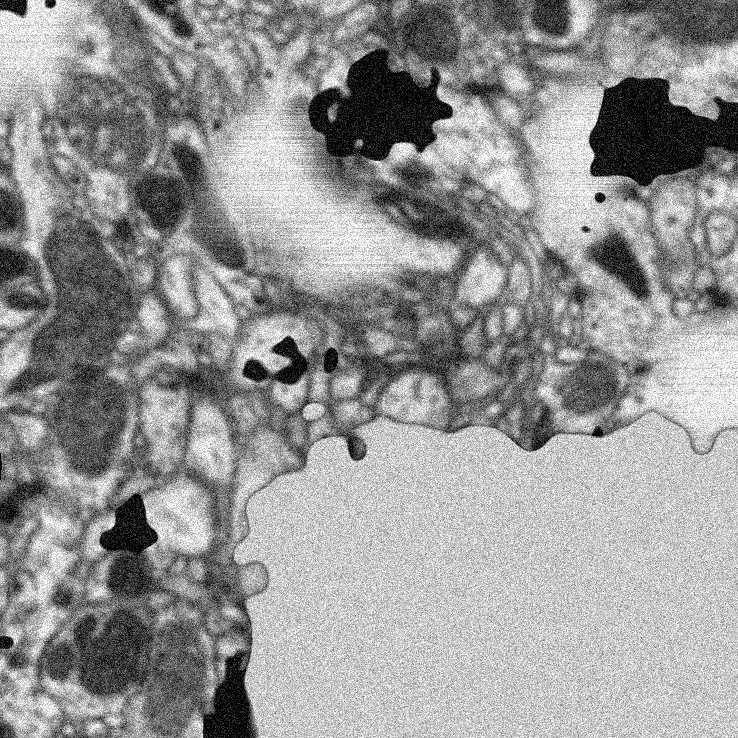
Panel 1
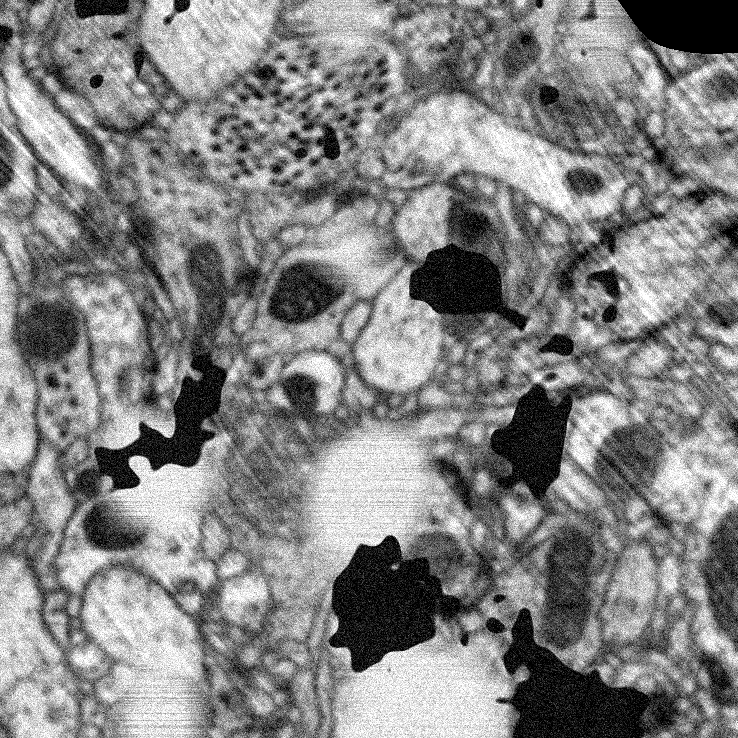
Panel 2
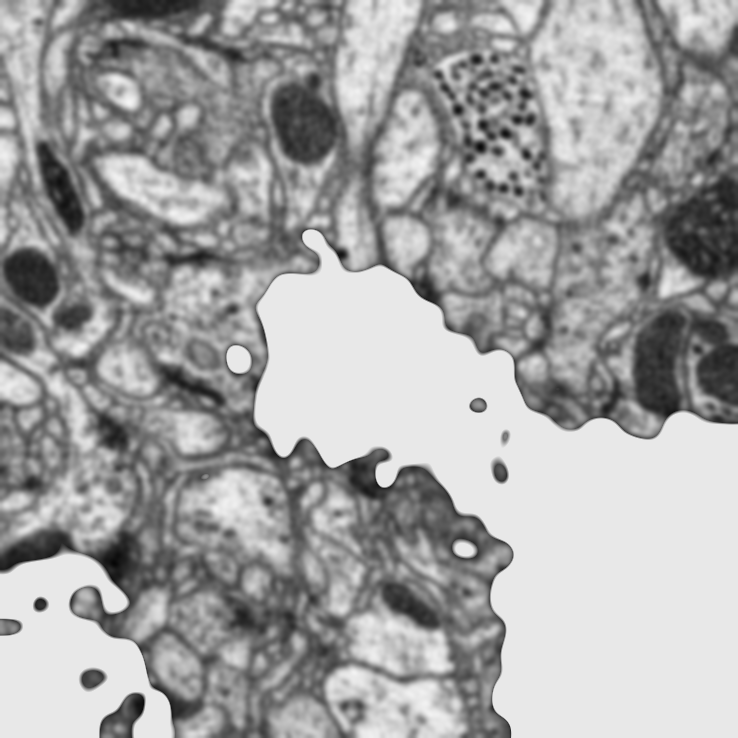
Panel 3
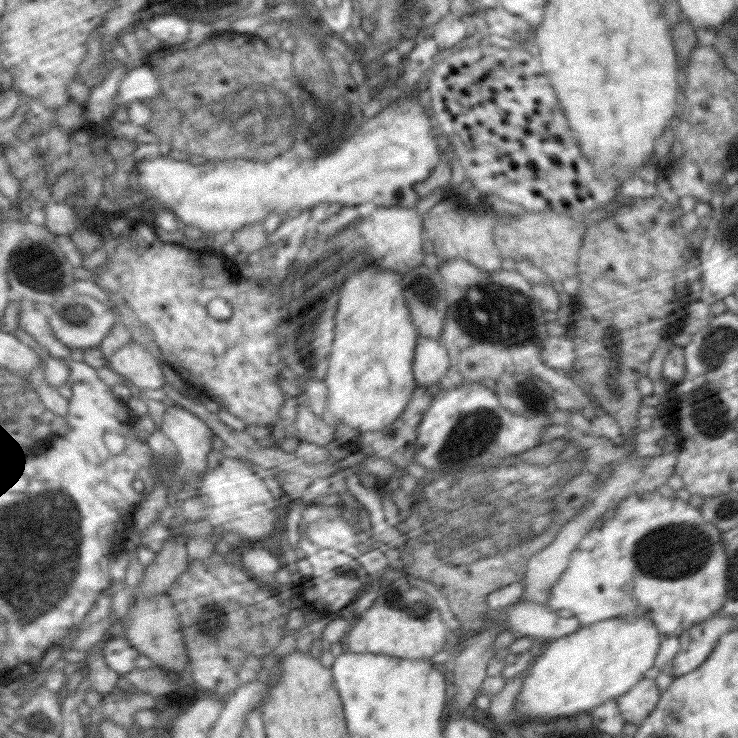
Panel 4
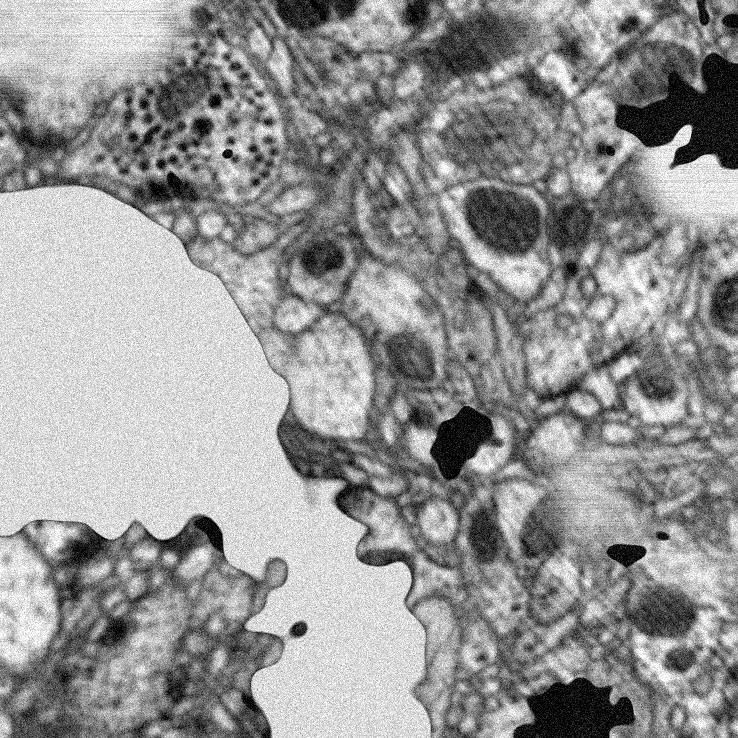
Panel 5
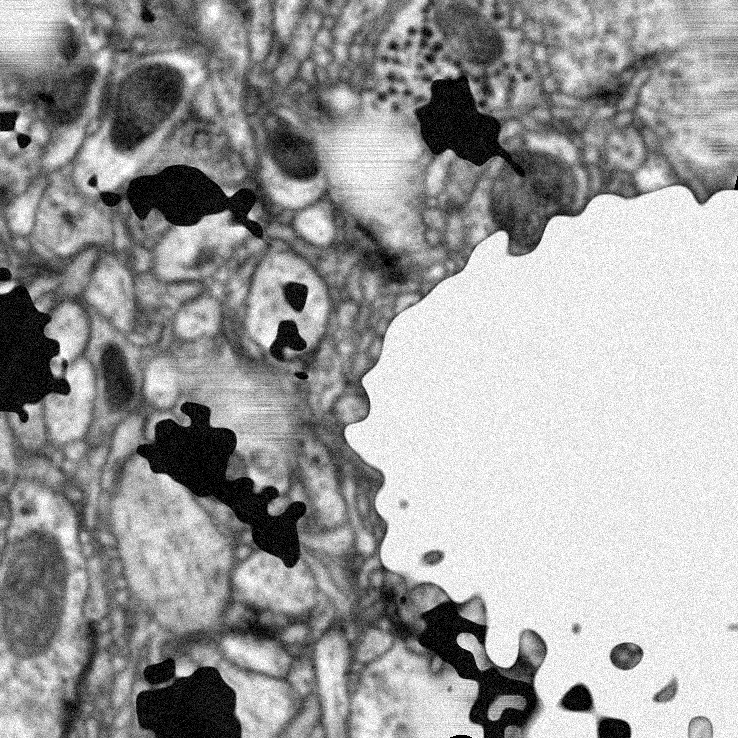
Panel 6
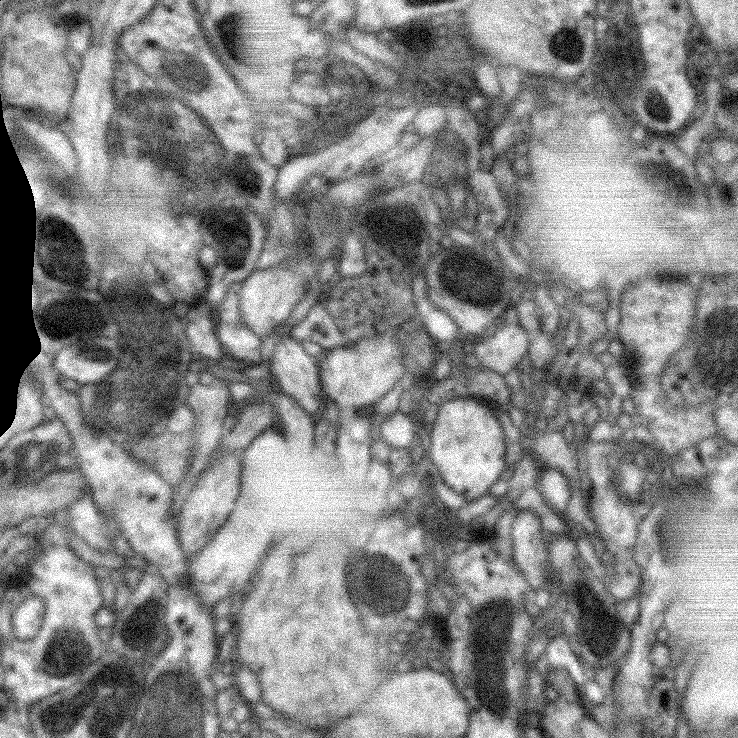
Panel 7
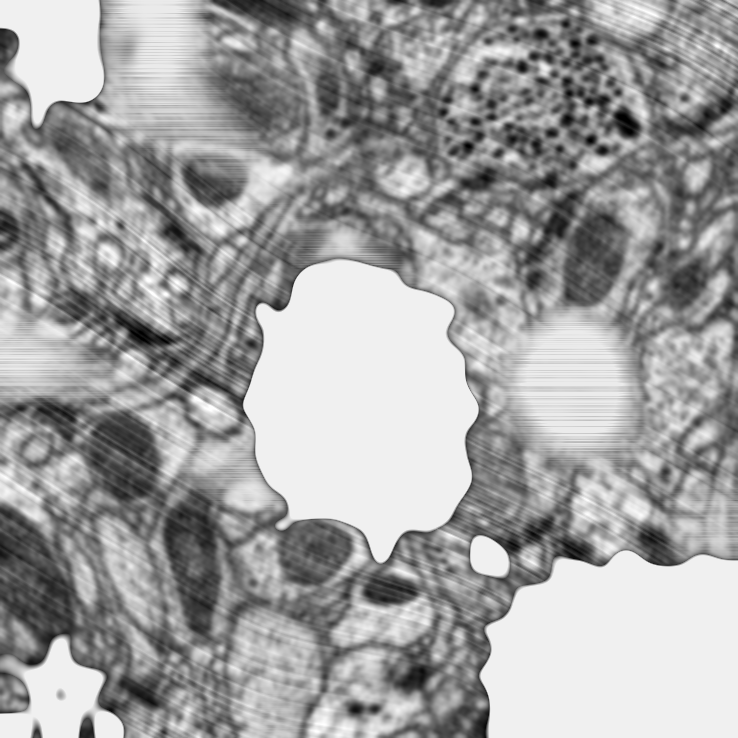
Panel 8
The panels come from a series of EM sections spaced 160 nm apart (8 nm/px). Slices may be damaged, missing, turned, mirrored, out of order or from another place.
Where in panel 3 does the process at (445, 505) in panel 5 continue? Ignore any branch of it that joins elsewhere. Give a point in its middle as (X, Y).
(255, 581)

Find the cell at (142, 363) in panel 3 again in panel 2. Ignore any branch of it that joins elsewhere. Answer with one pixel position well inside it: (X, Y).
(646, 361)

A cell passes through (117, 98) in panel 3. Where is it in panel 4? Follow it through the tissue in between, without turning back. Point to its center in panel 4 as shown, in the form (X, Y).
(141, 83)

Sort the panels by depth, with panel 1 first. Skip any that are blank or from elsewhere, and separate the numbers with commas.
1, 7, 6, 5, 8, 2, 4, 3

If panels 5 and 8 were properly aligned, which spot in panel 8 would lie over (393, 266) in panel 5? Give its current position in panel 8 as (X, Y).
(308, 252)

